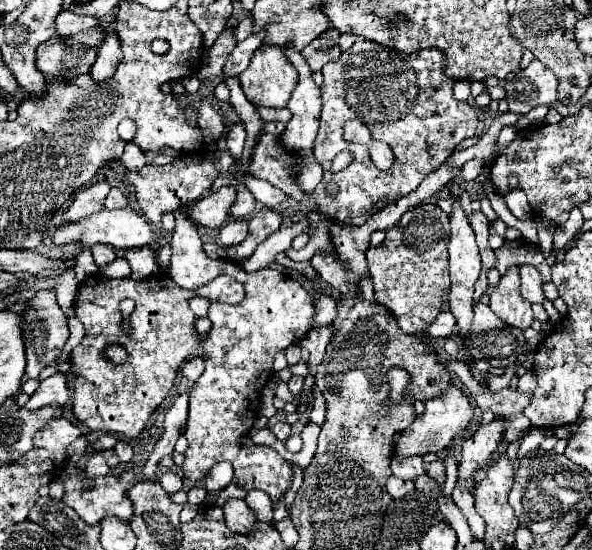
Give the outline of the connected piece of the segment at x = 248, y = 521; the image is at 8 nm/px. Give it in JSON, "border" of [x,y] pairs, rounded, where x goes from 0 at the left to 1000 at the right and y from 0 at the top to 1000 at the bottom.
{"border":[[[389,909],[375,927],[382,938],[382,956],[392,967],[419,971],[429,960],[429,953],[436,949],[432,935],[426,931],[426,924],[412,909]]]}

